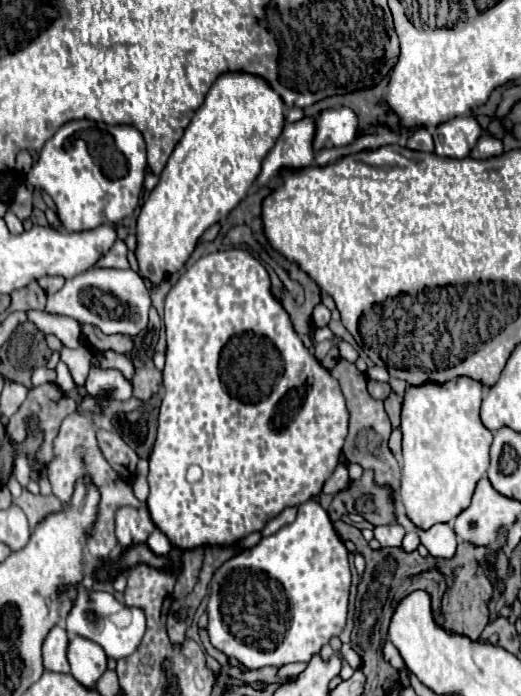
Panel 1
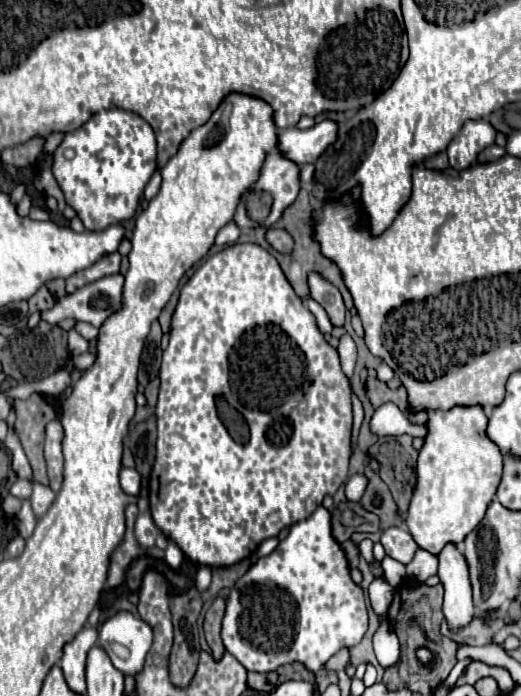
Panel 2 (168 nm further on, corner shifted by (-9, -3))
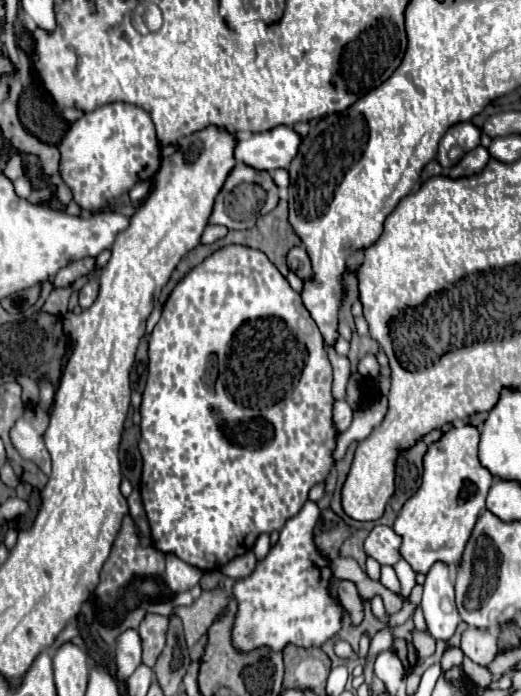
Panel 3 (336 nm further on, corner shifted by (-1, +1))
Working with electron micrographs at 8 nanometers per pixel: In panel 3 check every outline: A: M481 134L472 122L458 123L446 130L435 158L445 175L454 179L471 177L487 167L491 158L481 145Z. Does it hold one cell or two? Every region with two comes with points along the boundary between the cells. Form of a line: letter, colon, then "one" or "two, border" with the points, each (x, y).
A: two, border (480, 145), (478, 144), (469, 150), (445, 171)

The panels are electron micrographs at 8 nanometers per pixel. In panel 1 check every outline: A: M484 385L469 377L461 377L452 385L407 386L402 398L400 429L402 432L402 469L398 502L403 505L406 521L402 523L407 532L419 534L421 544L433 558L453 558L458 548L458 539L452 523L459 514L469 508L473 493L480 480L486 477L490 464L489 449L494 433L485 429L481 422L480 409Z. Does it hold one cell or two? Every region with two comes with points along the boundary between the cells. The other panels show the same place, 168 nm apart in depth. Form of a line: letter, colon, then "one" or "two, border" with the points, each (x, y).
A: two, border (406, 520), (409, 520), (420, 529), (429, 529), (433, 525), (444, 522), (451, 523)

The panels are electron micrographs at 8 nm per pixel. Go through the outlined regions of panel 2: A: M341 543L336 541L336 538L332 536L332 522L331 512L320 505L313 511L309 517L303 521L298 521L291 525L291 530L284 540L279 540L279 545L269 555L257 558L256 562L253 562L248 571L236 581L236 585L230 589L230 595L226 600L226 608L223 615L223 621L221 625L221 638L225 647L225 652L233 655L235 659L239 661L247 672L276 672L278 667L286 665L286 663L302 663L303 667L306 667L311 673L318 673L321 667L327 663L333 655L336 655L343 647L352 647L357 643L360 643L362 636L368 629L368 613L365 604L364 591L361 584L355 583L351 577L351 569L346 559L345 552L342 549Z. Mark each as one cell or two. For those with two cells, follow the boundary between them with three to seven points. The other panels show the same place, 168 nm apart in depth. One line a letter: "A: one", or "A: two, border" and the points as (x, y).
A: one

